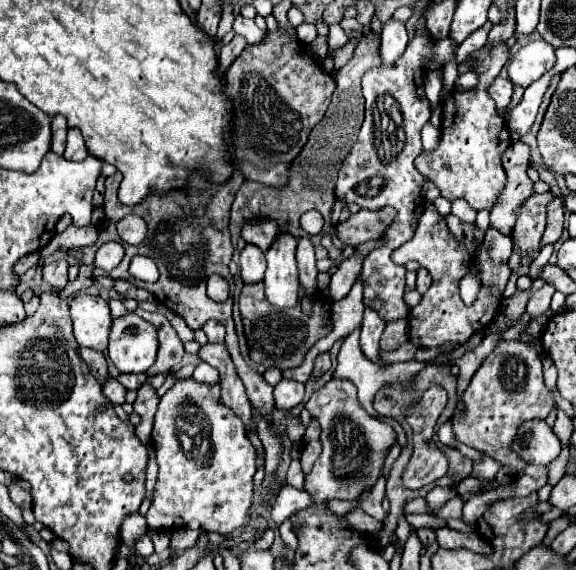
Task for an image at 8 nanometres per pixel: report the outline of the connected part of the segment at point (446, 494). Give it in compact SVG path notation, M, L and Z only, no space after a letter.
M435 487L425 497L430 512L436 511L458 493L453 487Z

